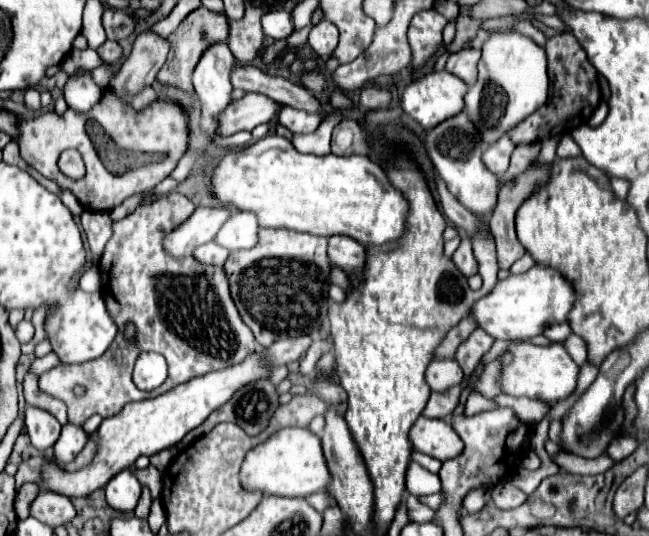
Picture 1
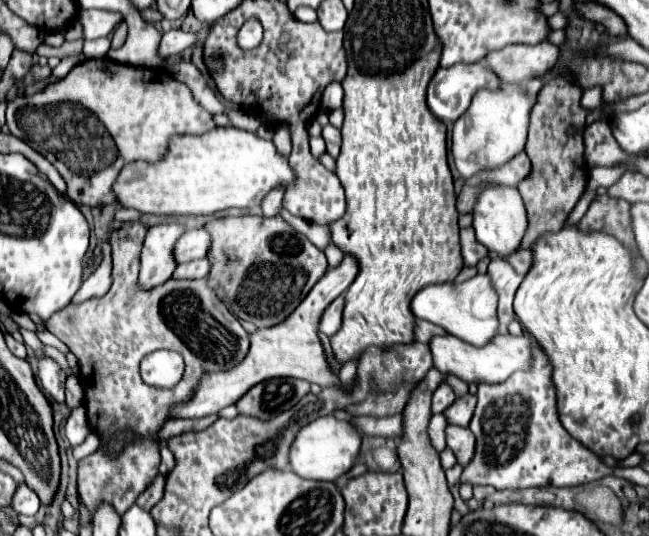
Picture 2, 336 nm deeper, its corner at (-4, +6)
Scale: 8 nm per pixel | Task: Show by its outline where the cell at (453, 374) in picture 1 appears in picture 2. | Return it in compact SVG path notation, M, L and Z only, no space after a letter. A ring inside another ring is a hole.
M442 384L442 386L434 392L434 396L432 396L432 412L434 412L434 414L444 412L448 406L452 406L454 400L456 400L456 396L454 396L452 388L446 386L446 384Z

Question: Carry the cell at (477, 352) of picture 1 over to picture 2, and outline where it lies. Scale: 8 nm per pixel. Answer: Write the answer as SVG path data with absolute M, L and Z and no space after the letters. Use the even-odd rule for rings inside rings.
M416 320L414 322L414 338L416 342L428 342L436 334L446 334L442 328L426 322L426 320Z

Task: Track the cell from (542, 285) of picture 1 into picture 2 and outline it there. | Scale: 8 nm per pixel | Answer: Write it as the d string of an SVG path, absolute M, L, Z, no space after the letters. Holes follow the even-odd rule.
M476 274L474 278L462 282L462 284L430 284L418 290L418 294L410 302L410 310L416 318L428 320L440 328L444 328L448 334L470 342L474 346L484 346L490 338L498 334L498 316L496 316L496 306L498 306L498 294L492 288L490 278L484 274Z

